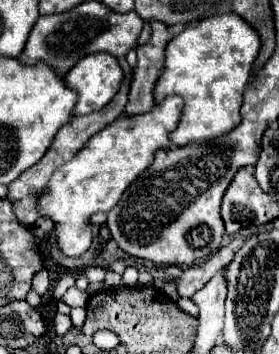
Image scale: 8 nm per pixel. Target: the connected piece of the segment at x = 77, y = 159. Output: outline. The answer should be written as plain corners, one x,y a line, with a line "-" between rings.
180,95
164,97
162,101
154,103
154,107
148,113
140,115
120,115
114,119
108,127
98,131
68,163
64,163
60,169
56,169
48,181
48,189
44,189
40,203
42,203
42,217
52,219
54,223
54,235
58,241
58,247
68,257
80,257
92,243
92,231
90,231
90,217
98,211
108,213
122,197
126,187
136,181
154,161
154,153
160,149
170,147
170,133
176,129
180,115
182,115
184,99

